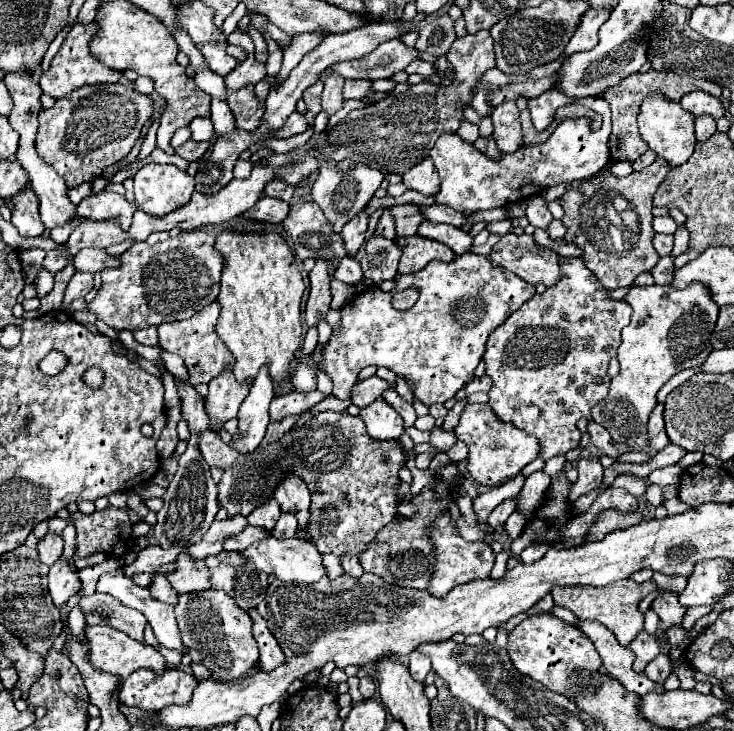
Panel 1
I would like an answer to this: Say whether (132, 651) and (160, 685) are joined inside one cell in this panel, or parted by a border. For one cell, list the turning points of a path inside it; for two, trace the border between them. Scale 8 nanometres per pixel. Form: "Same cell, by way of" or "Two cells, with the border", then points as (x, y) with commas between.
Two cells, with the border (121, 681), (129, 679), (133, 672), (140, 669), (149, 669), (158, 675), (162, 675), (168, 667)

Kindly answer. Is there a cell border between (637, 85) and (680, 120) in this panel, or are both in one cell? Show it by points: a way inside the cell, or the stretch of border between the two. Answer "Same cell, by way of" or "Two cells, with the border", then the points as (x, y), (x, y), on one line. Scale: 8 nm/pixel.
Two cells, with the border (650, 149), (647, 143), (643, 142), (639, 136), (638, 117), (644, 97), (661, 95), (667, 98), (667, 100), (680, 103)

